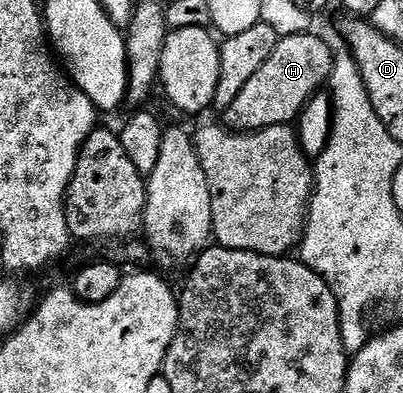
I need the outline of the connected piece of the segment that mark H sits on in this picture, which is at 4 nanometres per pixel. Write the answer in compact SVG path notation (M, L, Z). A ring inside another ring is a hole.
M314 31L281 38L276 43L272 55L268 55L264 67L260 67L260 71L256 71L256 75L252 75L252 79L244 83L244 91L240 91L240 95L236 95L236 99L232 99L232 103L224 110L225 124L235 131L257 131L293 122L307 101L329 82L330 73L336 67L329 43L327 38L319 37Z

